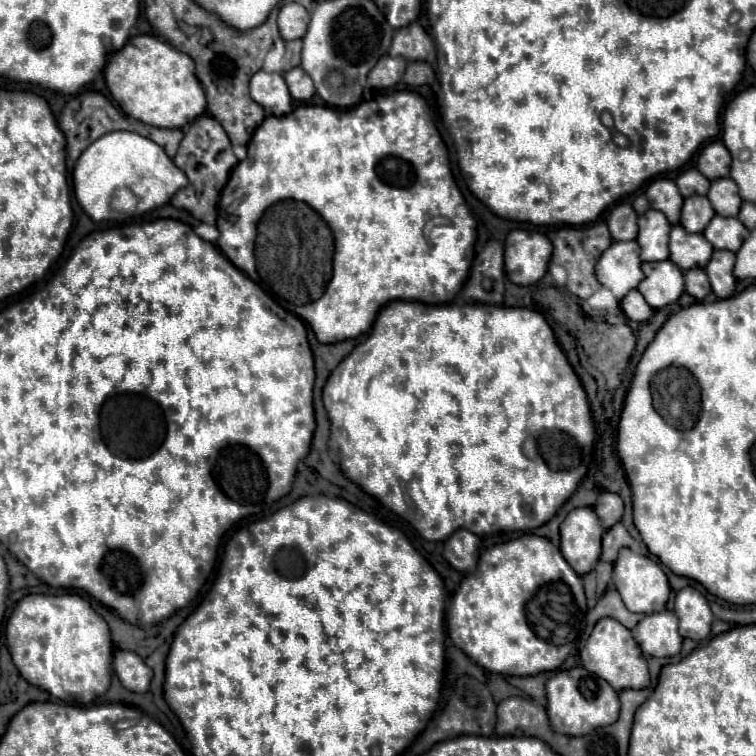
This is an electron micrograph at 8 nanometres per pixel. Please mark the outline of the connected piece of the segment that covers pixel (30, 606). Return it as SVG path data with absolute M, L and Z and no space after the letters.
M78 594L24 596L6 622L6 642L20 674L66 704L88 704L110 688L112 638L106 620Z

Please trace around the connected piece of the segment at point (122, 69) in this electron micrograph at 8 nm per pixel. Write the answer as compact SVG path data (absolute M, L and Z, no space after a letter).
M142 34L128 40L120 54L108 58L104 78L124 114L158 128L182 128L204 114L206 94L194 76L194 62L168 42Z

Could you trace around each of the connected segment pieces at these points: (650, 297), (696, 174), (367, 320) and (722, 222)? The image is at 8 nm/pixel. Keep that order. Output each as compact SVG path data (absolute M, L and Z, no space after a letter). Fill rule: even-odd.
M646 262L642 270L646 278L640 282L638 290L654 310L674 304L682 296L684 274L674 262Z
M690 168L690 170L684 170L678 178L676 178L676 184L680 188L680 194L684 198L688 196L694 196L694 194L706 194L708 188L710 188L710 180L704 178L704 174L700 174L700 170L696 168Z
M408 90L392 92L388 96L378 96L376 100L362 102L348 110L326 108L326 106L298 106L292 114L286 114L284 118L268 116L256 128L252 140L248 142L246 160L242 160L236 166L236 170L232 170L232 178L228 180L228 186L222 190L218 230L220 230L218 246L230 258L230 262L236 264L242 272L246 272L266 292L276 296L276 302L282 308L306 320L312 326L318 342L322 344L334 344L348 338L358 338L360 334L372 328L372 322L378 310L390 300L416 300L424 304L443 304L452 301L469 278L470 266L474 260L473 245L476 240L476 220L472 218L452 178L446 144L428 114L428 106L424 98ZM386 114L394 114L394 124L386 120ZM322 220L328 224L330 236L322 232L324 230Z
M724 216L712 218L708 230L704 230L704 236L716 250L726 248L732 252L736 252L742 246L748 234L750 234L748 228L738 218L724 218Z

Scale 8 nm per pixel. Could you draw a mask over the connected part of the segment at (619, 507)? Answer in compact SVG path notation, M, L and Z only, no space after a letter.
M600 492L594 510L596 510L596 514L598 514L602 526L608 530L608 528L612 528L616 522L620 522L622 512L624 512L624 502L622 502L622 498L620 498L618 494L614 494L614 492Z

